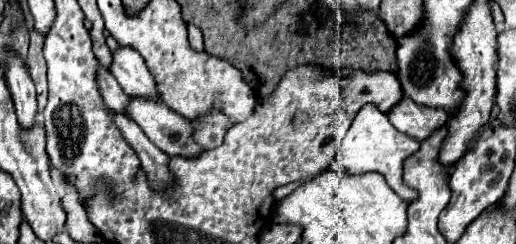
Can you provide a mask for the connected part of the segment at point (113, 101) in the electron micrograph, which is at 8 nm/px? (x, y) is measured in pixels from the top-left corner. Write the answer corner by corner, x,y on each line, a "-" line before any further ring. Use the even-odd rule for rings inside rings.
102,65
98,67
98,85
100,85
100,93
104,97
104,103
108,109
112,109
114,113
122,113
126,115
126,107
128,107
128,95
122,91
122,87
118,85
118,81
114,79
114,75
110,75

